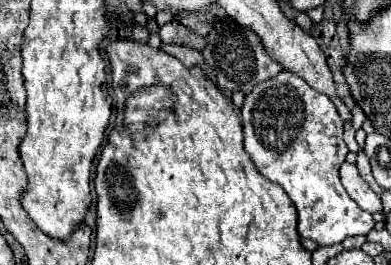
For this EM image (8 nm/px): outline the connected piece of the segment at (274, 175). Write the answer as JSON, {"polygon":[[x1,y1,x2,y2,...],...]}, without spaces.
{"polygon":[[281,71,277,77,259,83,247,97,241,107,241,123,245,135,245,151,253,159,257,171,267,177,271,183,277,183,285,189,291,201,297,207,297,231,301,237,313,239,317,245,335,245,353,235,367,235,375,221,371,213,363,211,345,191,339,181,339,167,349,153,343,141,343,123,337,115,333,101,317,91,313,91,301,77]]}

